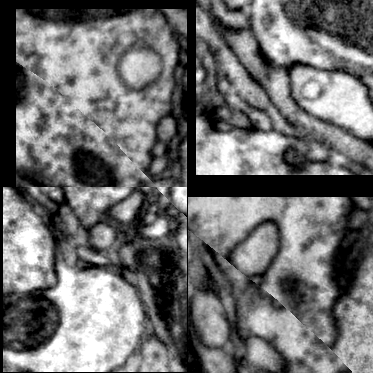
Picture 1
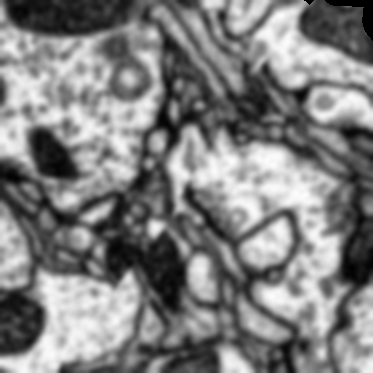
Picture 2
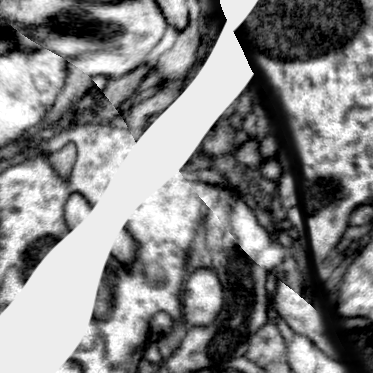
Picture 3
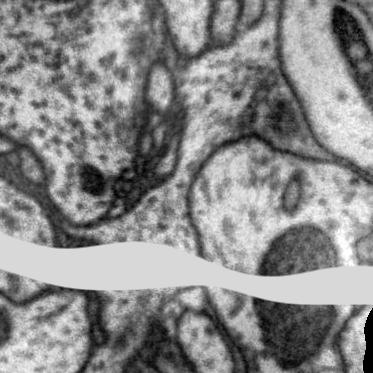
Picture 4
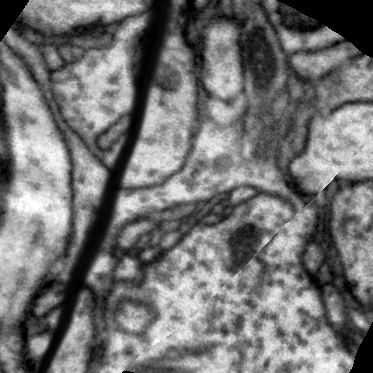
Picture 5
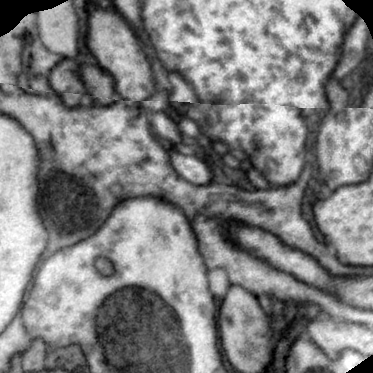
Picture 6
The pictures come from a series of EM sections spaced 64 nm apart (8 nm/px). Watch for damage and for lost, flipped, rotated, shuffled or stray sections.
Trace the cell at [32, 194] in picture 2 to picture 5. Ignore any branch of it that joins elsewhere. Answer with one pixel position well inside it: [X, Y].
[312, 258]

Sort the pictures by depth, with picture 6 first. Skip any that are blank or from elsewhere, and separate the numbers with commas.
6, 4, 5, 3, 1, 2

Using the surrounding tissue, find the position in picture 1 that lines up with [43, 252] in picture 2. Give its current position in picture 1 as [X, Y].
[65, 249]

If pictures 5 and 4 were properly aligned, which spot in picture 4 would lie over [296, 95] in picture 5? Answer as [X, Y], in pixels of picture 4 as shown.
[129, 350]

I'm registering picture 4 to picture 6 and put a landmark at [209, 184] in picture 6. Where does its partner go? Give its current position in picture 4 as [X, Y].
[155, 190]

